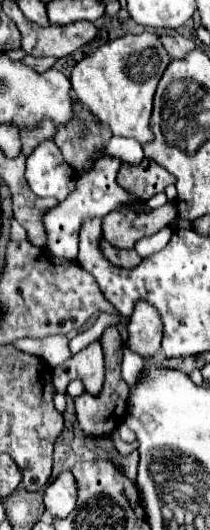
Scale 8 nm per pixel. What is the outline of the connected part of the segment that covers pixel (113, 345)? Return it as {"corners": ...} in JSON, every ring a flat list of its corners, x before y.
{"corners":[[110,327,104,331,102,339,102,349,104,353,114,353,114,355,106,355,106,381,104,381,104,387,100,391,100,395,80,395,74,399,74,405,76,405,76,417,78,417,78,423,80,423,80,429,86,433,86,435,92,435,92,437,102,437,102,435,110,435,114,431,114,427,118,427,118,423,122,421,120,415,126,415,126,401,128,401,128,385,126,381,122,379,122,373,120,373,120,365,122,365,122,339,116,331,116,327]]}

